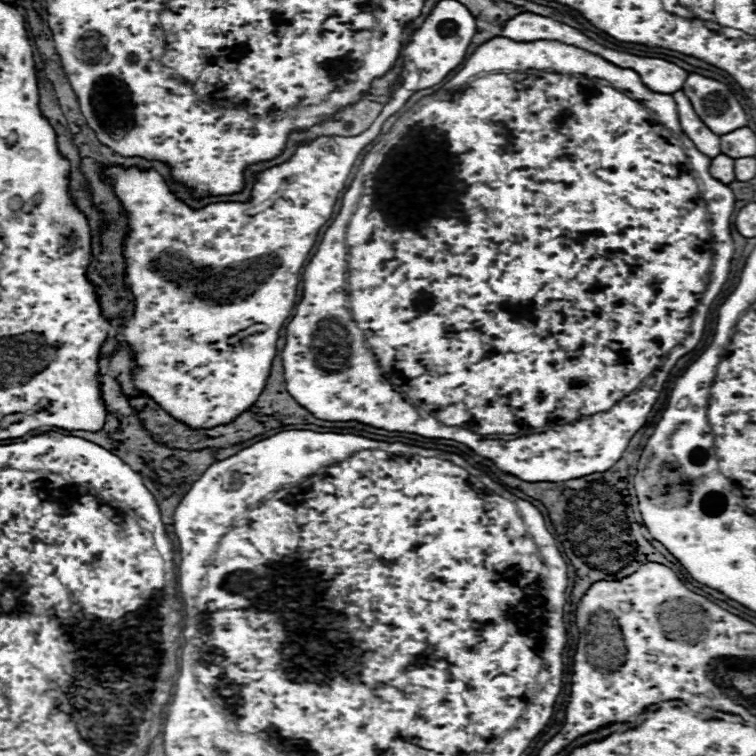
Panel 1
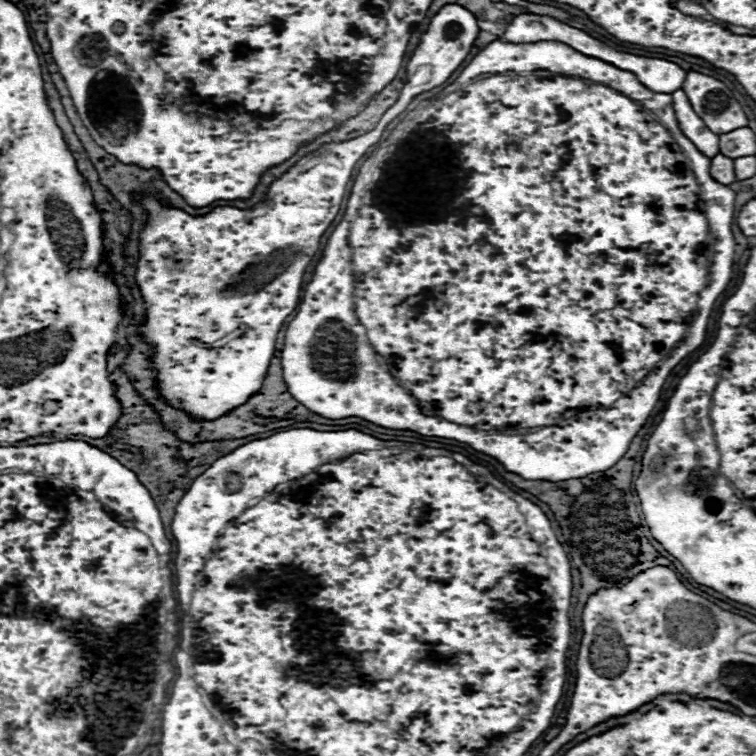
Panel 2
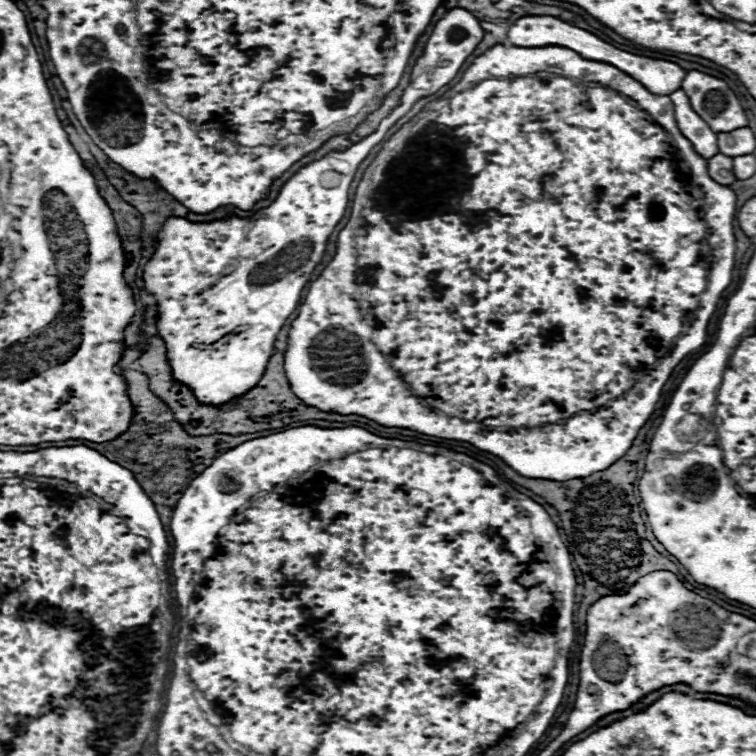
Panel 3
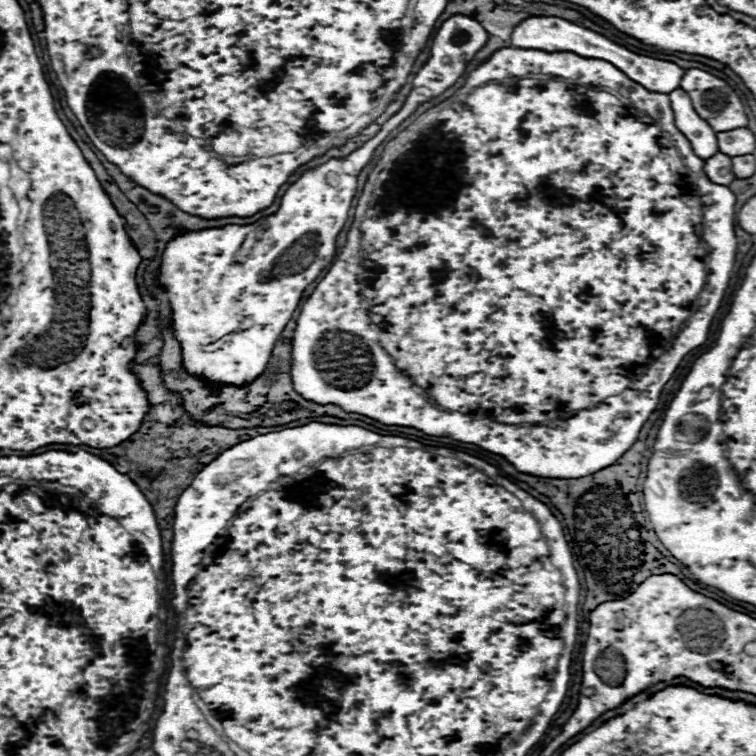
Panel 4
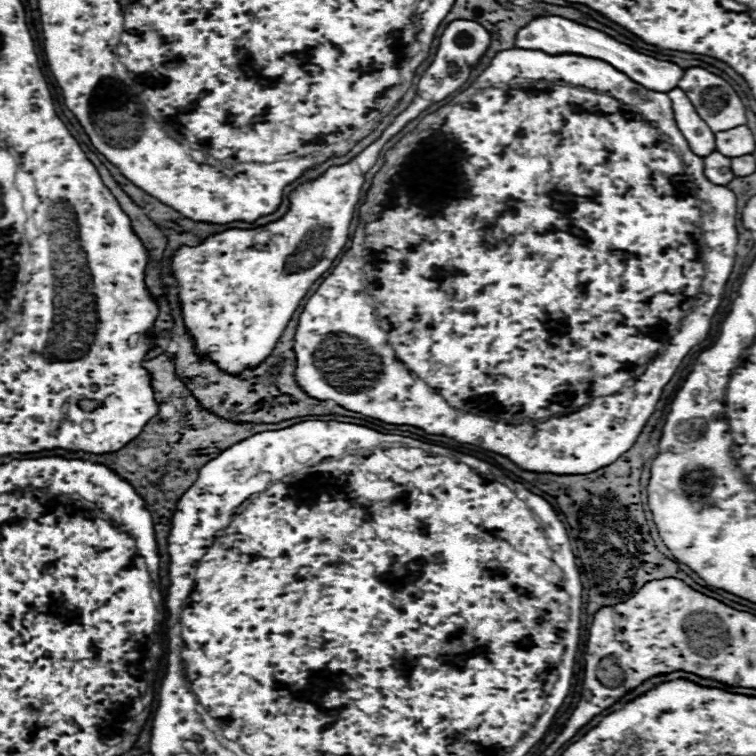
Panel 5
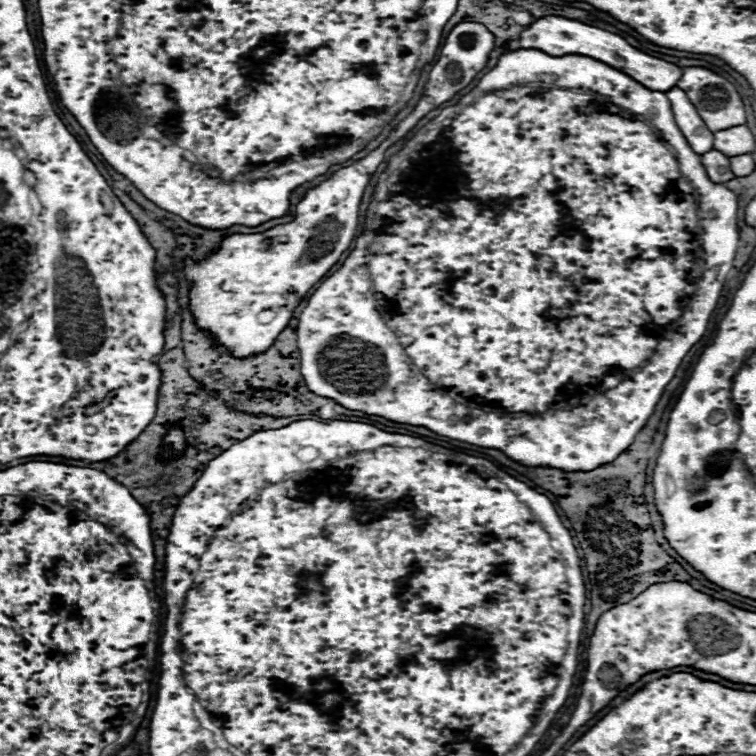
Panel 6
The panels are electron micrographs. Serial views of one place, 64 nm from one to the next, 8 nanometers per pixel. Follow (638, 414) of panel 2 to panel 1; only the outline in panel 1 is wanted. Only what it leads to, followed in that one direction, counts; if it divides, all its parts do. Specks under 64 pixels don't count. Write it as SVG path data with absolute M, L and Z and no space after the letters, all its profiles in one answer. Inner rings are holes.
M496 36L496 38L492 38L492 40L488 40L488 42L484 42L484 44L480 44L480 46L478 46L478 48L476 48L476 52L474 52L474 54L472 54L472 56L470 56L470 58L468 58L468 62L466 62L466 64L464 64L464 68L462 68L462 70L460 70L460 72L458 72L458 74L456 74L456 76L454 76L454 78L452 78L452 80L450 80L450 81L449 81L449 82L448 82L448 83L446 83L446 84L444 84L444 86L443 86L443 88L444 88L444 89L445 89L445 90L444 90L444 96L442 96L442 98L438 98L438 100L432 100L432 102L428 102L428 104L424 104L424 106L422 106L422 102L418 102L418 104L416 104L416 106L414 106L414 108L410 108L410 110L408 110L408 112L406 112L406 114L402 114L402 116L400 116L400 120L398 120L398 122L396 122L396 126L392 126L392 130L390 130L390 132L388 132L388 134L384 134L384 136L382 136L382 140L380 140L380 142L378 142L378 144L374 144L374 148L372 148L372 150L370 150L370 152L368 152L368 154L366 154L366 156L364 156L364 160L362 160L362 164L360 164L360 168L358 168L358 172L356 172L356 178L354 178L354 180L352 180L352 184L350 184L350 188L348 188L348 192L346 192L346 194L344 194L344 200L342 200L342 210L340 210L340 214L338 214L338 216L336 216L336 220L334 220L334 222L332 222L332 223L331 223L331 225L330 225L330 228L328 228L328 230L326 230L326 234L324 234L324 235L323 235L323 238L322 238L322 240L321 240L321 242L320 242L320 246L318 246L318 250L316 250L316 254L314 254L314 255L313 255L313 256L312 256L312 257L311 257L311 259L310 259L310 264L308 264L308 266L306 266L306 267L305 267L305 271L304 271L304 273L303 273L303 277L302 277L302 286L304 286L304 290L302 290L302 300L300 300L300 302L298 302L298 306L295 306L295 308L294 308L294 312L295 312L295 314L293 314L293 317L292 317L292 318L291 318L291 320L290 320L290 322L288 322L288 323L287 323L287 325L286 325L286 326L285 326L285 341L286 341L286 342L285 342L285 346L284 346L284 350L282 350L282 366L284 366L284 380L286 380L286 386L288 386L288 394L290 394L290 396L292 396L292 398L296 398L296 402L300 402L300 406L304 406L304 408L308 408L308 410L310 410L310 412L312 412L312 414L314 414L314 416L316 416L316 418L320 418L320 420L330 420L330 422L346 422L346 420L358 420L358 422L362 422L362 424L370 424L370 426L374 426L374 428L384 428L384 430L396 430L396 432L414 432L414 434L420 434L420 436L426 436L426 438L450 438L450 440L456 440L456 442L462 442L462 444L466 444L466 446L470 446L470 448L472 448L472 450L474 450L474 452L476 452L476 454L480 454L480 456L484 456L484 458L490 458L490 460L492 460L492 462L494 462L494 464L496 464L496 466L498 466L498 468L500 468L500 470L502 470L502 472L506 472L506 474L512 474L512 476L518 476L518 478L520 478L520 480L524 480L524 482L564 482L564 480L570 480L570 478L582 478L582 476L588 476L588 474L594 474L594 472L604 472L604 470L610 470L610 468L612 468L612 466L614 466L614 464L616 464L616 462L618 462L618 460L620 460L620 458L622 458L622 454L624 454L624 450L626 450L626 448L628 448L628 442L630 442L630 438L632 438L632 436L634 436L634 434L636 434L636 432L638 432L638 430L640 430L640 428L642 428L642 426L644 426L644 424L646 424L646 418L648 418L648 414L650 414L650 410L652 410L652 406L654 406L654 402L656 402L656 398L658 398L658 394L660 394L660 390L662 390L662 384L664 384L664 382L666 382L666 378L668 378L668 372L670 372L670 370L672 370L672 366L674 366L674 364L676 364L676 362L678 362L678 358L682 358L682 356L684 356L684 354L686 354L686 352L690 352L690 350L692 350L692 348L694 348L694 346L696 346L696 344L698 344L698 342L700 342L700 340L702 340L702 334L704 334L704 324L706 324L706 316L708 316L708 310L710 310L710 304L712 304L712 300L714 300L714 298L716 298L716 296L718 296L718 294L720 294L720 290L722 290L722 286L724 286L724 282L726 282L726 278L728 278L728 274L730 274L730 262L732 262L732 254L734 254L734 240L732 240L732 234L730 234L730 216L732 216L732 212L734 212L734 192L732 192L732 190L730 190L730 188L728 188L728 186L726 186L726 184L722 184L722 182L718 182L718 180L716 180L716 178L712 178L712 176L710 176L710 162L712 162L712 160L710 160L710 158L708 158L708 156L704 156L704 154L700 154L700 150L696 150L696 146L694 146L694 144L692 144L692 142L690 142L690 140L688 140L688 136L686 136L686 134L684 134L684 132L682 132L682 130L680 130L680 122L678 122L678 112L676 112L676 102L674 102L674 100L672 100L672 96L670 96L670 94L658 94L658 92L652 92L652 90L648 90L648 88L646 88L646 86L644 86L644 84L642 84L642 80L640 80L640 76L638 76L638 74L636 74L636 72L634 72L634 70L628 70L628 68L620 68L620 66L614 66L614 64L610 64L610 62L606 62L606 60L604 60L604 58L600 58L600 56L596 56L596 54L590 54L590 52L584 52L584 50L580 50L580 48L572 48L572 46L568 46L568 44L564 44L564 42L556 42L556 40L536 40L536 42L514 42L514 40L508 40L508 38L500 38L500 36ZM522 48L530 48L530 50L522 50ZM528 68L538 68L538 70L552 70L552 71L555 71L555 72L556 72L556 74L544 74L544 76L542 76L542 78L540 78L540 76L530 76L530 74L488 74L488 76L484 76L484 78L476 78L476 77L478 77L478 76L480 76L480 75L482 75L482 74L484 74L484 72L502 72L502 71L506 71L506 70L510 70L510 71L520 71L520 72L522 72L522 71L525 71L525 70L528 70ZM560 73L561 73L561 74L560 74ZM475 78L476 78L476 80L474 80L474 82L471 82L471 81L472 81L472 80L473 80L473 79L475 79ZM588 78L590 78L590 80L588 80ZM596 78L598 78L598 80L596 80ZM458 86L460 86L460 88L458 88ZM616 89L617 89L617 90L616 90ZM618 90L620 90L620 91L627 91L627 92L628 92L628 93L630 93L630 95L631 95L631 98L630 98L630 96L626 96L626 94L624 94L624 92L618 92ZM632 99L635 99L635 100L632 100ZM494 128L496 128L496 130L498 130L498 132L494 132ZM490 144L492 144L492 146L490 146ZM434 160L436 160L436 162L434 162ZM476 160L478 160L478 162L476 162ZM696 174L698 174L698 178L700 178L700 180L698 180L698 178L696 178ZM698 184L700 184L700 186L698 186ZM338 242L344 242L344 244L340 244L340 246L338 246ZM342 252L344 252L344 258L342 258ZM346 284L348 284L348 286L346 286ZM706 288L708 288L708 296L702 296L702 292L704 292L704 290L706 290ZM352 318L354 318L354 322L356 322L356 326L358 326L358 328L352 328ZM692 322L694 322L694 328L696 328L696 330L694 330L694 340L686 340L686 336L688 336L688 334L690 334L690 332L692 332ZM326 324L336 324L336 326L326 326ZM340 326L344 326L344 328L346 328L346 332L348 332L348 338L344 338L344 334L340 334ZM334 332L336 332L336 334L338 334L338 336L334 336ZM684 340L686 340L686 342L688 342L688 348L686 348L686 350L682 350L682 352L672 352L672 350L674 350L674 348L676 348L676 346L678 346L678 344L682 344L682 342L684 342ZM586 344L594 344L594 346L586 346ZM668 354L672 354L672 358L670 358L670 364L668 364L668 366L664 366L664 364L662 364L662 362L664 362L664 360L666 360L666 356L668 356ZM396 386L400 386L400 390L396 390ZM630 392L632 392L632 394L630 394ZM628 394L630 394L630 396L632 396L632 402L620 402L620 400L622 400L622 398L626 398L626 396L628 396ZM400 396L402 396L402 398L404 398L404 400L406 400L406 402L404 402L404 400L402 400L402 398L400 398ZM408 402L410 402L410 404L412 404L412 406L408 406ZM414 406L416 406L416 408L414 408ZM618 408L620 408L620 410L618 410ZM420 410L424 410L424 412L428 412L428 414L425 414L425 413L423 413L423 412L422 412L422 411L420 411ZM429 414L430 414L430 415L429 415ZM594 414L596 414L596 416L594 416ZM433 416L434 416L434 417L433 417ZM436 420L438 420L438 422L440 422L440 424L444 424L444 426L464 426L464 428L466 428L466 430L470 430L470 432L462 432L462 430L444 430L444 426L436 426ZM524 426L530 426L530 428L540 428L540 426L550 426L550 428L556 428L556 426L562 426L562 428L560 428L560 430L554 430L554 429L549 429L549 430L548 430L548 432L542 432L542 433L534 433L534 434L526 434L526 435L522 435L522 436L520 436L520 437L518 437L518 438L514 438L514 439L513 439L513 440L502 440L502 439L498 439L498 438L493 438L493 437L489 437L489 436L488 436L488 434L514 434L514 432L520 432L520 428L524 428ZM424 430L426 430L426 432L424 432ZM473 432L478 432L478 434L475 434L475 433L473 433ZM479 434L482 434L482 435L479 435Z

